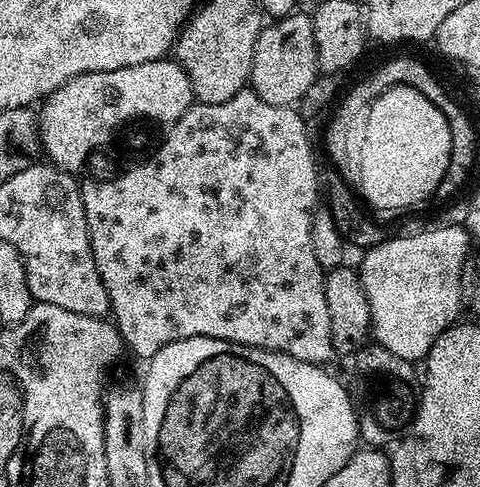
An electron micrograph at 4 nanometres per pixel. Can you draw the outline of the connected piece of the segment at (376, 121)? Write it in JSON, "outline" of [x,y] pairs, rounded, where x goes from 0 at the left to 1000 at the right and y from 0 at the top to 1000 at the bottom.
{"outline":[[[813,177],[773,211],[763,242],[765,261],[748,300],[744,380],[754,413],[790,431],[848,431],[877,421],[913,392],[935,345],[940,273],[927,238],[869,181]]]}

